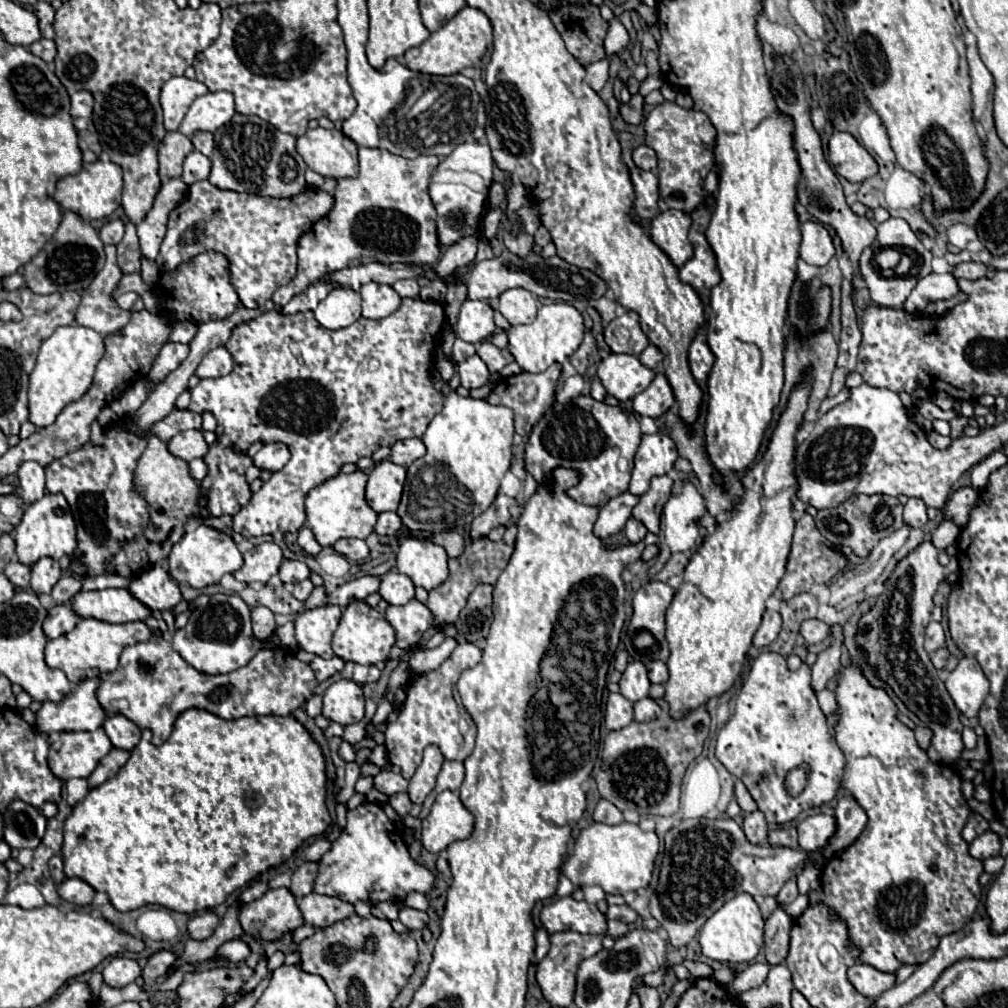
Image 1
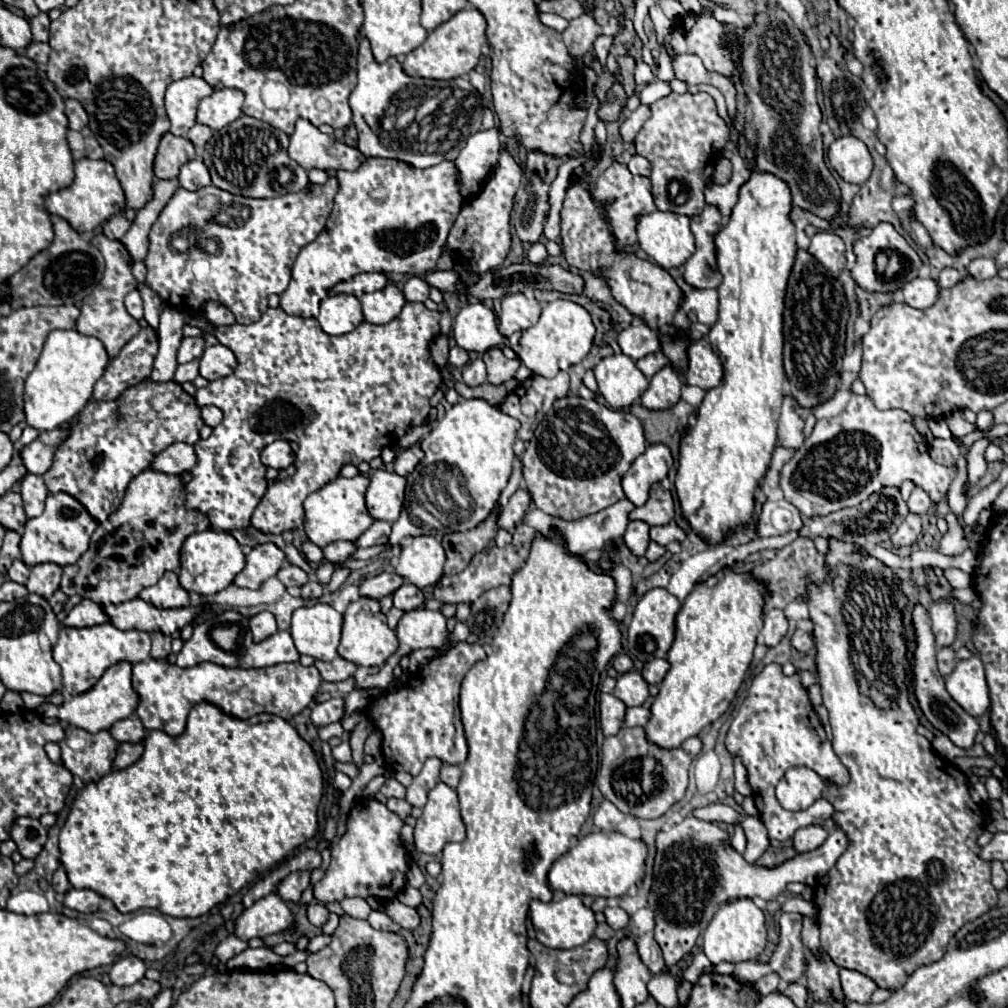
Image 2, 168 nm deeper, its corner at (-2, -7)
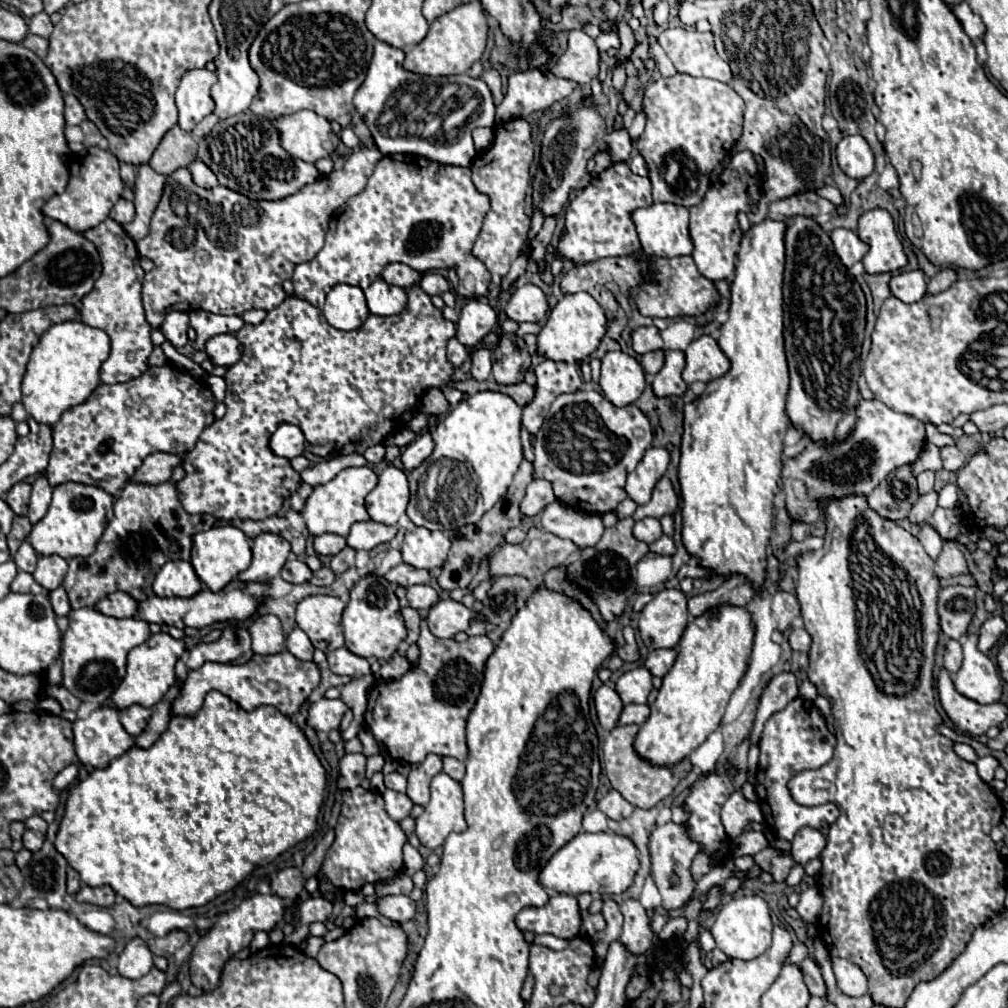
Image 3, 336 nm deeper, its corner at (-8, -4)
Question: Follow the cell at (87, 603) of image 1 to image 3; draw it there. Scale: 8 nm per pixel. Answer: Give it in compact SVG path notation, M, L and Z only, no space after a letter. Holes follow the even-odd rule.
M233 579L231 583L227 583L221 591L213 593L209 589L201 589L197 595L187 597L187 599L167 599L167 597L149 597L143 603L139 603L139 613L137 617L147 621L147 623L157 623L157 625L175 625L179 629L183 627L207 627L219 621L245 621L249 619L259 605L265 599L265 583L243 583L239 579Z

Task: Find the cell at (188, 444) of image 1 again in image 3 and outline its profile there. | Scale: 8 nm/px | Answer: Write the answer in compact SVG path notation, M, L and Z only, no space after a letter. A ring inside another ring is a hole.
M153 453L149 455L139 469L135 469L135 475L131 481L145 483L145 485L161 485L171 481L171 471L175 465L181 465L181 459L177 455L169 453Z

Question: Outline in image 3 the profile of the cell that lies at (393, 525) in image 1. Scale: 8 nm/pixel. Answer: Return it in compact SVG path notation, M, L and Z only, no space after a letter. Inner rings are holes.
M365 521L365 523L353 523L351 531L347 535L347 545L353 549L365 549L371 551L373 547L387 543L395 537L397 527L381 525L375 521Z

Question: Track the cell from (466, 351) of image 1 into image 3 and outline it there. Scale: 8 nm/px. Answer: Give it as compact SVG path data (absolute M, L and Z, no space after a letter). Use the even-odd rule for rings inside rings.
M453 337L451 341L449 341L449 345L447 345L447 359L451 361L451 365L455 367L455 369L459 369L461 365L463 365L463 361L467 359L467 349Z

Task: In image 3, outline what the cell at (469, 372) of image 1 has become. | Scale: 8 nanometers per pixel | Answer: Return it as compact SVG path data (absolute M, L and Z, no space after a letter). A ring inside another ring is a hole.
M477 349L473 353L473 365L471 373L475 379L487 379L491 375L491 351L489 349Z

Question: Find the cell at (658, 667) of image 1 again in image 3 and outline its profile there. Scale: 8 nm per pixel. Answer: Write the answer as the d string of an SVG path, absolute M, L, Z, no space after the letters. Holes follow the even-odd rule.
M653 649L645 661L645 667L655 677L663 677L675 663L677 651L675 649Z

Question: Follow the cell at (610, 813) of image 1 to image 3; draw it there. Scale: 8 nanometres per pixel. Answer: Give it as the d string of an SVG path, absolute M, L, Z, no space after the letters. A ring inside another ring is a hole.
M611 789L607 795L603 795L603 797L597 801L597 807L599 807L609 819L615 819L615 821L625 819L625 817L629 817L629 815L633 813L633 805L631 805L629 801L625 801L625 799L619 795L619 791L615 791L615 789Z

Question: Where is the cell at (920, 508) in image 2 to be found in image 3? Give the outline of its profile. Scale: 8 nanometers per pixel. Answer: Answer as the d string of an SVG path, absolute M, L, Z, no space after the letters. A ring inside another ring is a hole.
M923 471L917 475L917 483L919 483L919 493L929 493L933 489L933 481L935 481L935 471Z

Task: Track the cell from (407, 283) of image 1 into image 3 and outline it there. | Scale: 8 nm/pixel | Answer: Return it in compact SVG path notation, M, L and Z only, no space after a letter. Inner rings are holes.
M425 273L421 277L419 285L429 295L443 295L445 291L449 291L449 281L439 273Z

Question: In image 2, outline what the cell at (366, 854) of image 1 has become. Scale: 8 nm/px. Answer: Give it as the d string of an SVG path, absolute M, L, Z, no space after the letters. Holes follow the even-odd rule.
M375 798L359 800L347 818L347 832L331 848L331 864L325 870L325 878L313 884L313 896L317 902L341 902L343 898L377 898L389 902L405 886L405 874L409 860L399 840L399 826L403 820L395 816L385 804Z

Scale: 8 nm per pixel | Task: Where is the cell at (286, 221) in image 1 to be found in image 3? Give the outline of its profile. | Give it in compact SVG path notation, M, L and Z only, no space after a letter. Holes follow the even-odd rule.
M363 147L355 151L341 169L331 171L331 175L321 177L317 183L307 185L299 193L281 201L251 201L245 195L221 185L203 189L193 183L187 167L173 171L151 217L151 231L139 241L139 255L149 257L155 265L149 273L145 273L143 281L143 305L149 325L159 329L165 315L171 311L203 309L219 315L243 315L249 309L271 311L271 307L279 307L279 303L289 297L283 289L283 281L293 277L293 269L299 263L311 261L319 253L333 211L349 197L363 191L375 163L379 163L381 157L383 153L377 147Z

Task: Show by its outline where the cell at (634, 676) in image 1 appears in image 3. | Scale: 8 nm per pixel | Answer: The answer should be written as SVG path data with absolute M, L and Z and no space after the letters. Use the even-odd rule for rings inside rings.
M645 667L631 669L619 677L615 689L625 705L627 703L647 703L649 691L653 689L651 673Z

